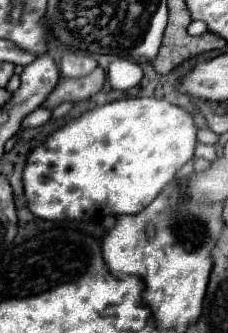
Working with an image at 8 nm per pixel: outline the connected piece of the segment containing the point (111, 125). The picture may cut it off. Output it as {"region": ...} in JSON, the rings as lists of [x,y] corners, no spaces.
{"region":[[[124,98],[96,106],[58,128],[44,144],[32,150],[22,176],[28,208],[34,216],[44,220],[74,220],[86,218],[88,214],[138,214],[160,194],[160,190],[164,190],[164,186],[174,180],[176,172],[194,158],[196,144],[198,126],[194,116],[166,100]]]}

